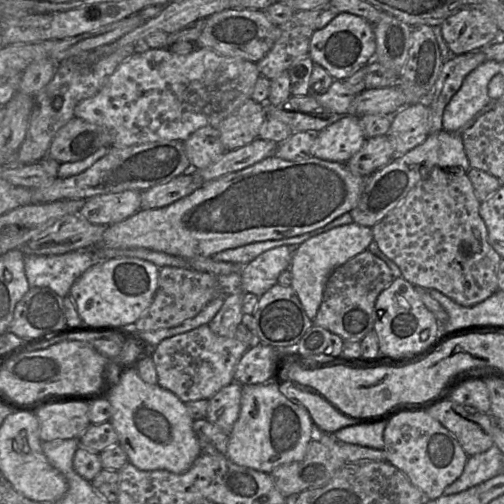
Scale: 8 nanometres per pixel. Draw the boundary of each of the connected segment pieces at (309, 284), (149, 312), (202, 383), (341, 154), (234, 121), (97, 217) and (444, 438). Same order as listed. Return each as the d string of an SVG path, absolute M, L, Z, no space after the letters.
M352 222L314 236L294 249L289 267L292 274L291 287L310 320L316 317L329 275L347 260L367 250L373 240L372 228Z
M171 266L159 268L158 288L153 301L133 327L139 332L176 327L196 316L209 302L220 296L226 295L213 274Z
M208 324L191 331L162 340L151 352L157 372L157 384L175 394L182 402L196 401L213 397L221 388L234 382L238 362L249 347L236 337L219 336L211 331Z
M346 114L316 134L313 156L347 163L363 147L366 140L360 117Z
M252 98L233 111L217 128L226 151L242 148L257 139L267 116L266 105Z
M127 190L83 200L79 215L91 224L108 226L141 210L141 192Z
M427 412L395 416L384 430L383 449L386 461L402 471L430 500L443 495L445 488L460 477L469 457L455 436Z

